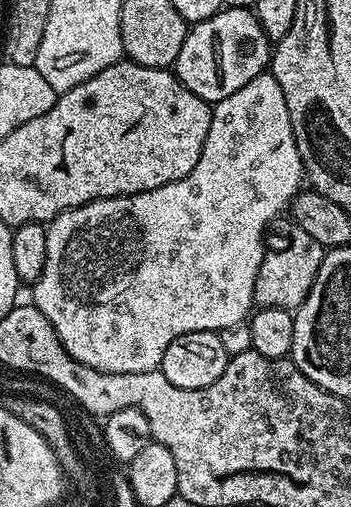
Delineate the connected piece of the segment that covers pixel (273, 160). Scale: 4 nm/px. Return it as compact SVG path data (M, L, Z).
M266 70L260 72L258 76L251 78L251 82L247 82L247 86L243 86L243 90L235 90L235 94L231 94L231 98L223 98L218 104L212 105L212 110L211 130L207 130L207 142L203 142L203 154L199 154L199 162L195 162L195 170L191 170L191 174L187 174L183 178L179 178L167 186L159 186L155 190L147 190L139 194L131 194L130 196L116 196L115 198L107 198L106 200L92 200L90 204L84 204L78 208L60 212L56 218L48 221L47 262L43 266L43 274L37 279L36 284L32 285L31 292L33 292L33 296L31 296L31 300L32 303L36 304L37 309L45 315L47 322L51 322L51 326L55 326L55 334L59 334L59 342L67 350L67 354L71 354L71 358L75 358L81 364L85 364L89 368L94 368L100 372L106 372L107 374L139 374L140 372L158 371L161 366L163 354L167 354L167 346L171 346L171 342L175 342L175 338L179 338L183 334L191 334L192 332L224 333L224 328L233 328L241 319L244 321L246 317L250 315L251 309L254 307L253 291L255 290L255 278L259 274L259 266L263 262L267 251L267 245L265 245L265 231L268 230L269 223L271 223L284 208L286 211L286 209L292 205L293 199L297 196L297 193L302 191L303 185L307 180L305 167L299 158L299 146L295 146L295 134L291 130L291 116L287 114L287 100L283 98L283 90L279 90L279 82L275 82L272 71Z

